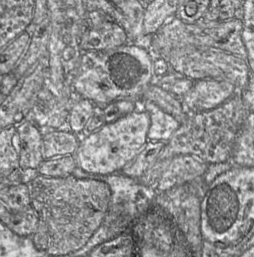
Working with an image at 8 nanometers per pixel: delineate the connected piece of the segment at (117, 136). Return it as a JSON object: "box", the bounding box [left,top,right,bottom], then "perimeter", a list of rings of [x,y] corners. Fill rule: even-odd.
{"box":[74,109,150,175],"perimeter":[[[144,109],[134,111],[112,123],[106,123],[99,131],[82,139],[74,154],[77,164],[93,174],[108,175],[121,172],[142,150],[148,141],[150,115]]]}

